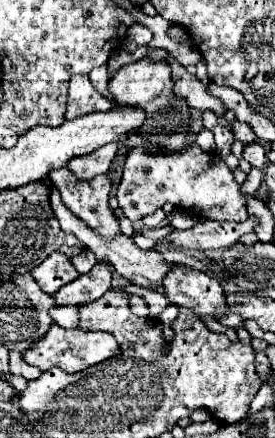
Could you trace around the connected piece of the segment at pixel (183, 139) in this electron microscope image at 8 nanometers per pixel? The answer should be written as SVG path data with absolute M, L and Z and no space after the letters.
M147 60L127 64L119 68L115 76L109 80L109 92L117 106L131 106L149 112L145 122L137 128L137 134L145 142L145 146L149 146L153 152L165 152L165 150L179 152L179 148L185 148L187 142L191 140L189 132L191 108L187 100L177 98L173 94L171 68L167 68L167 64L147 64Z

